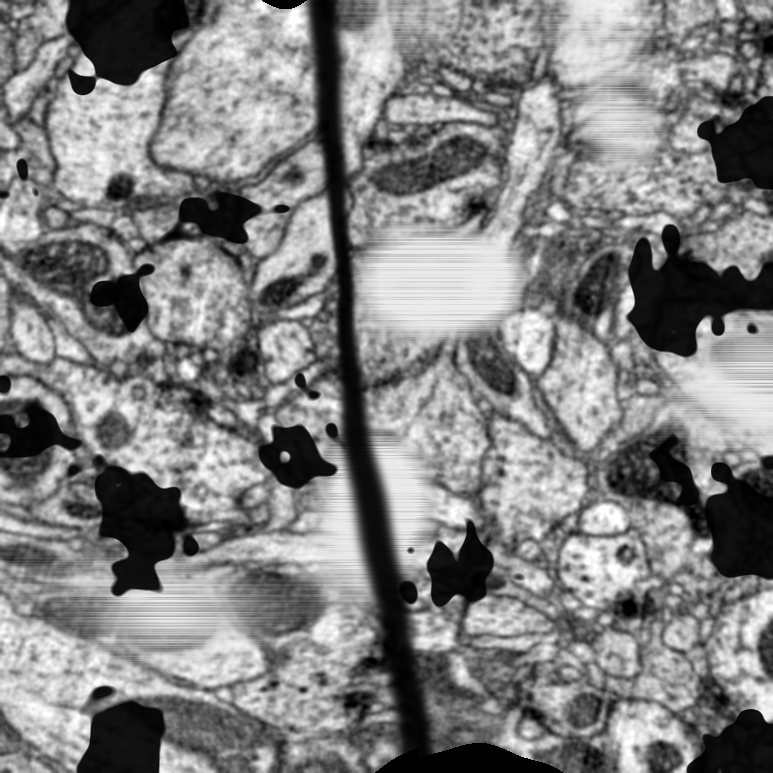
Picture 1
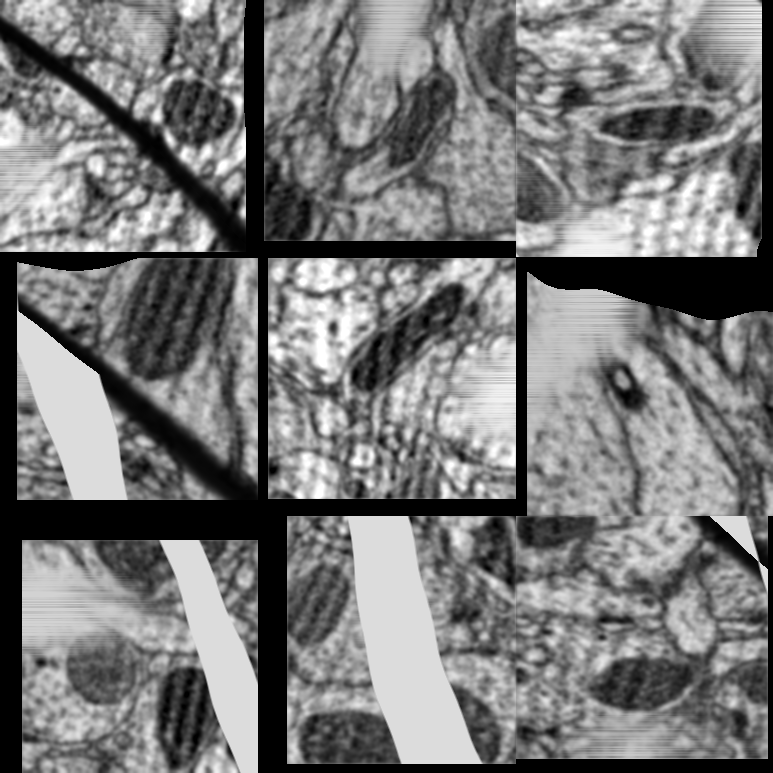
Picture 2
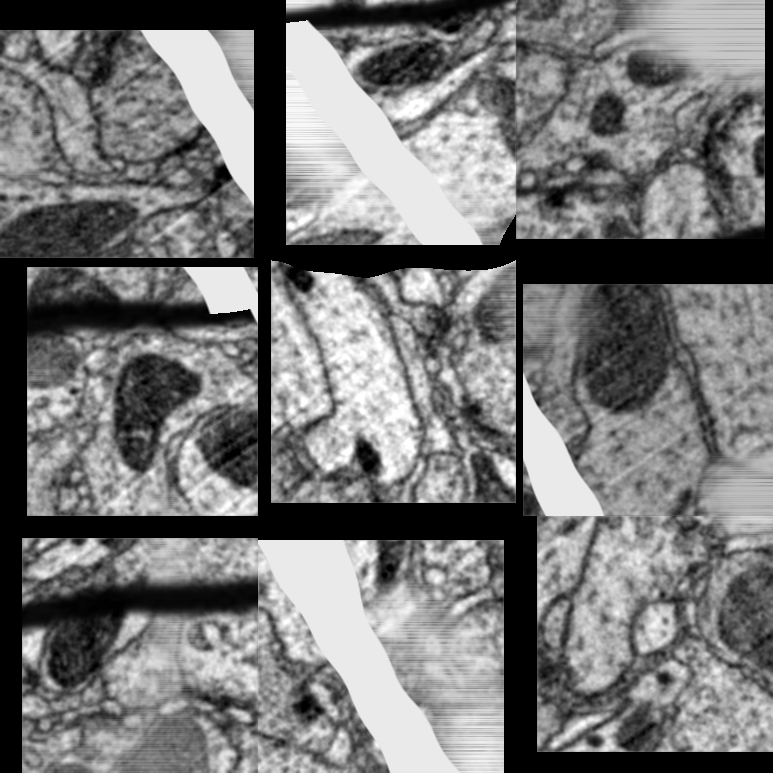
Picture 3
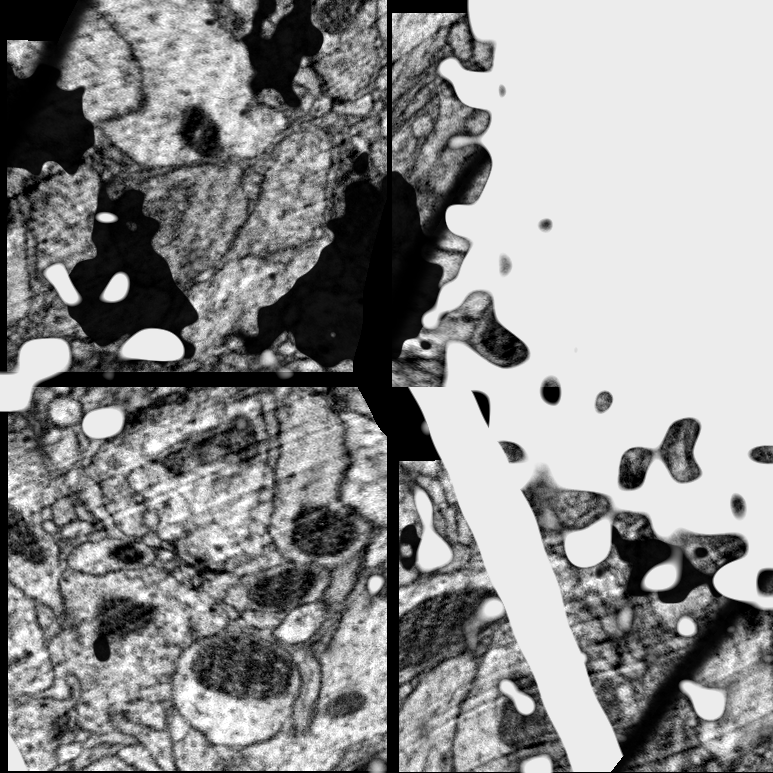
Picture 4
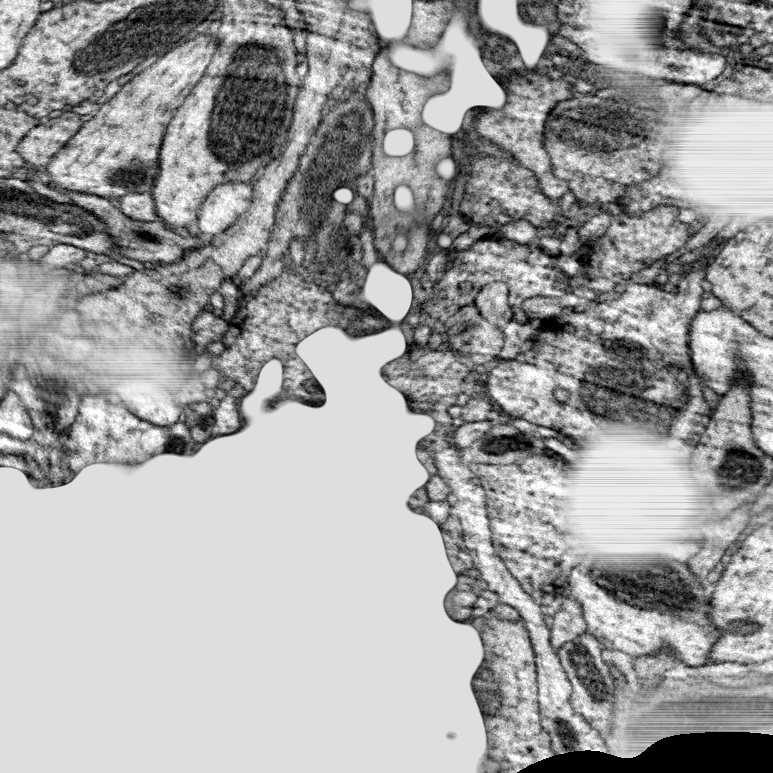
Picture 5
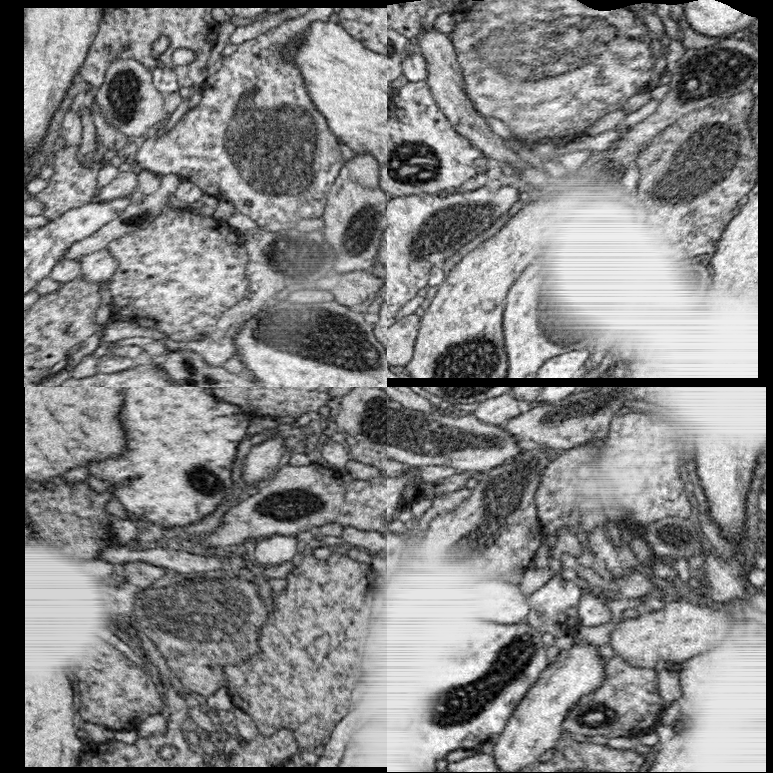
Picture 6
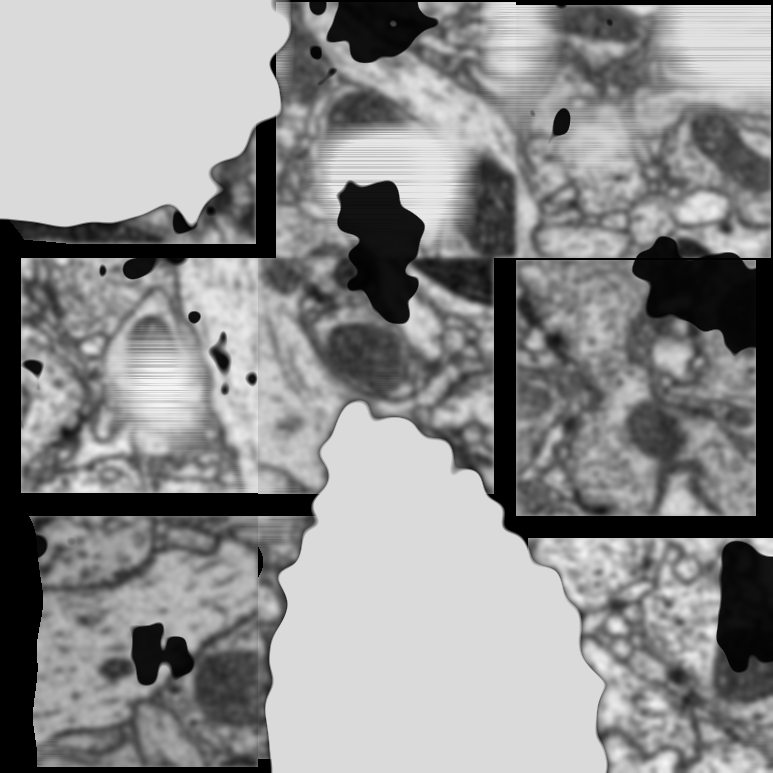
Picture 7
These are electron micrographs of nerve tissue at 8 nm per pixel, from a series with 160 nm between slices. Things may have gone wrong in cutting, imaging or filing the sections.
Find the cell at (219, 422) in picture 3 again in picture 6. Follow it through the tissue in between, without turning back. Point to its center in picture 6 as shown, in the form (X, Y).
(322, 356)

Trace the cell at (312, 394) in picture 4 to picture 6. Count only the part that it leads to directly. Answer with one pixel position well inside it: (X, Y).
(357, 209)

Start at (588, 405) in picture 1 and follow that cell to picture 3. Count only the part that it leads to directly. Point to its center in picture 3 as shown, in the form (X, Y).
(637, 557)

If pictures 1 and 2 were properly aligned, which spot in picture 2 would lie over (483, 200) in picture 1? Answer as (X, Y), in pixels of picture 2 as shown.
(732, 733)

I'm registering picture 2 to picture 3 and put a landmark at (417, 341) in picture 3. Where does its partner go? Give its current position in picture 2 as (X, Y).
(739, 448)

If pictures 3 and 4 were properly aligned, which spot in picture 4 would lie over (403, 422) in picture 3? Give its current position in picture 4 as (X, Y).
(258, 115)

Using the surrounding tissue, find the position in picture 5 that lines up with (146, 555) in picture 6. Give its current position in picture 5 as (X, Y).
(574, 67)

